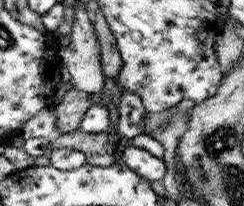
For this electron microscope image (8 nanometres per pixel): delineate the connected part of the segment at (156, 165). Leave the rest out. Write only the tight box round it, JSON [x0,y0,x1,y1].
[122,146,166,184]

